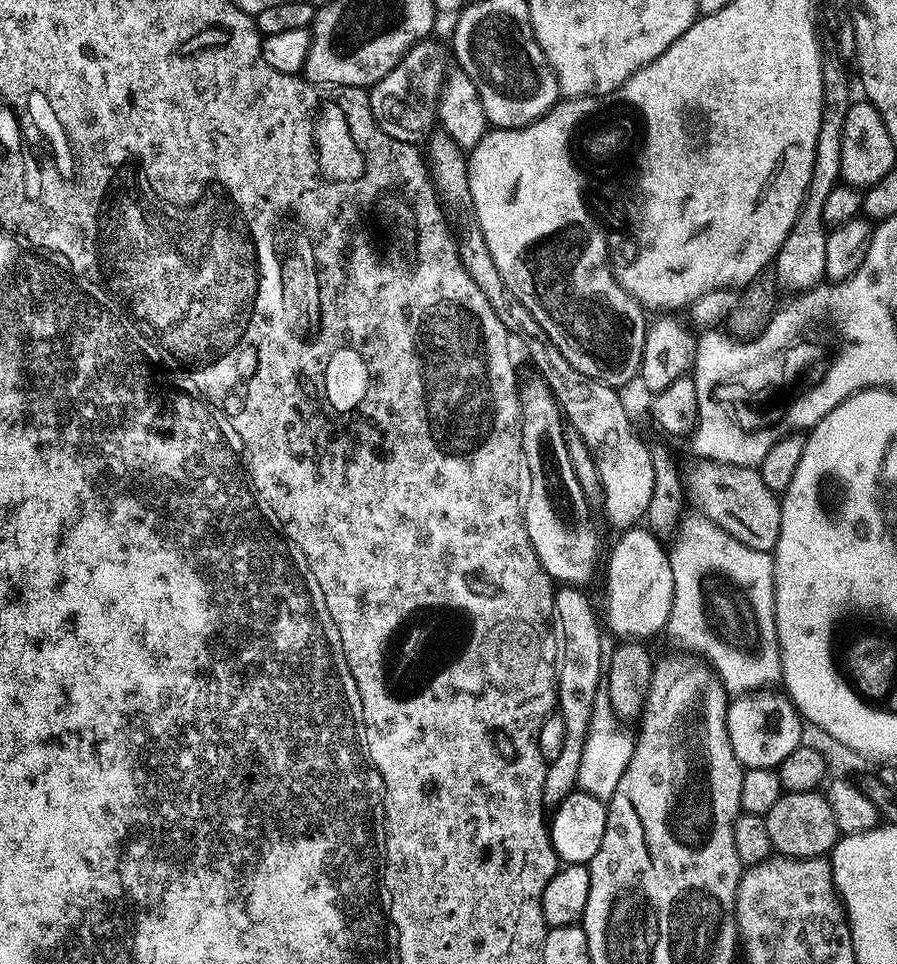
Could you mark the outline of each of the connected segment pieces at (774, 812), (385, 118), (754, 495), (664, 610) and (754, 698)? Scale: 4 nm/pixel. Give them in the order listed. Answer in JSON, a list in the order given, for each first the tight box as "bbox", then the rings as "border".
[{"bbox":[763,791,842,860],"border":[[[823,791],[785,792],[774,802],[774,807],[763,816],[766,831],[770,833],[770,842],[779,855],[792,856],[795,860],[809,860],[815,856],[827,857],[842,833],[834,818],[834,810],[830,810],[830,802]]]},{"bbox":[368,38,450,145],"border":[[[436,38],[420,40],[404,55],[402,62],[368,92],[368,101],[380,128],[398,142],[423,145],[437,127],[440,96],[450,76],[450,52],[439,43],[443,44]]]},{"bbox":[690,462,782,552],"border":[[[706,462],[702,464],[700,476],[690,480],[694,496],[711,523],[716,524],[726,534],[738,538],[750,550],[772,552],[778,542],[778,534],[782,526],[780,513],[781,497],[762,482],[759,471],[755,467],[743,464],[718,464]]]},{"bbox":[602,526,674,642],"border":[[[637,526],[629,528],[628,531],[621,531],[619,533],[620,541],[612,548],[612,553],[607,553],[606,556],[606,568],[608,564],[608,601],[605,602],[604,608],[602,604],[602,616],[606,621],[606,628],[613,632],[616,636],[621,636],[619,639],[624,642],[648,642],[651,636],[656,636],[659,632],[663,633],[668,627],[668,620],[672,616],[672,603],[674,602],[674,570],[672,569],[672,563],[668,560],[669,549],[664,548],[662,545],[661,537],[657,536],[655,532],[649,530],[644,526]]]},{"bbox":[726,693,805,769],"border":[[[774,693],[746,694],[729,703],[726,730],[730,734],[730,746],[744,768],[779,769],[781,762],[801,747],[800,735],[803,734],[805,725],[800,713],[787,697],[772,694]]]}]

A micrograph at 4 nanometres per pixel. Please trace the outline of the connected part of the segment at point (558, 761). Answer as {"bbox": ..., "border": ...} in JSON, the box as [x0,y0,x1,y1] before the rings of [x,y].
{"bbox":[544,586,606,806],"border":[[[560,586],[554,592],[554,624],[562,645],[562,663],[556,677],[556,698],[558,714],[566,722],[566,739],[562,742],[562,754],[550,761],[546,770],[544,802],[548,806],[562,803],[568,795],[577,791],[579,762],[582,761],[583,746],[590,732],[595,698],[606,672],[604,644],[600,641],[602,620],[597,605],[595,608],[590,601],[584,600],[580,592],[583,591],[576,586]]]}

